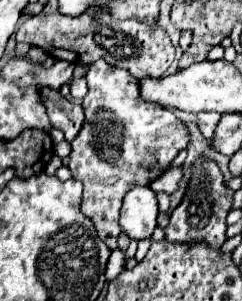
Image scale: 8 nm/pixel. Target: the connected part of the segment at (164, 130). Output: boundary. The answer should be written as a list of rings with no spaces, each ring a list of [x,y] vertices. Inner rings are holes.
[[[96,60],[86,76],[88,94],[84,96],[86,122],[72,140],[70,164],[72,176],[84,182],[82,212],[94,222],[98,236],[114,250],[120,234],[120,208],[126,190],[132,184],[150,184],[156,180],[174,156],[188,148],[190,134],[182,120],[170,108],[142,102],[138,80],[120,68],[112,68],[106,60]]]

